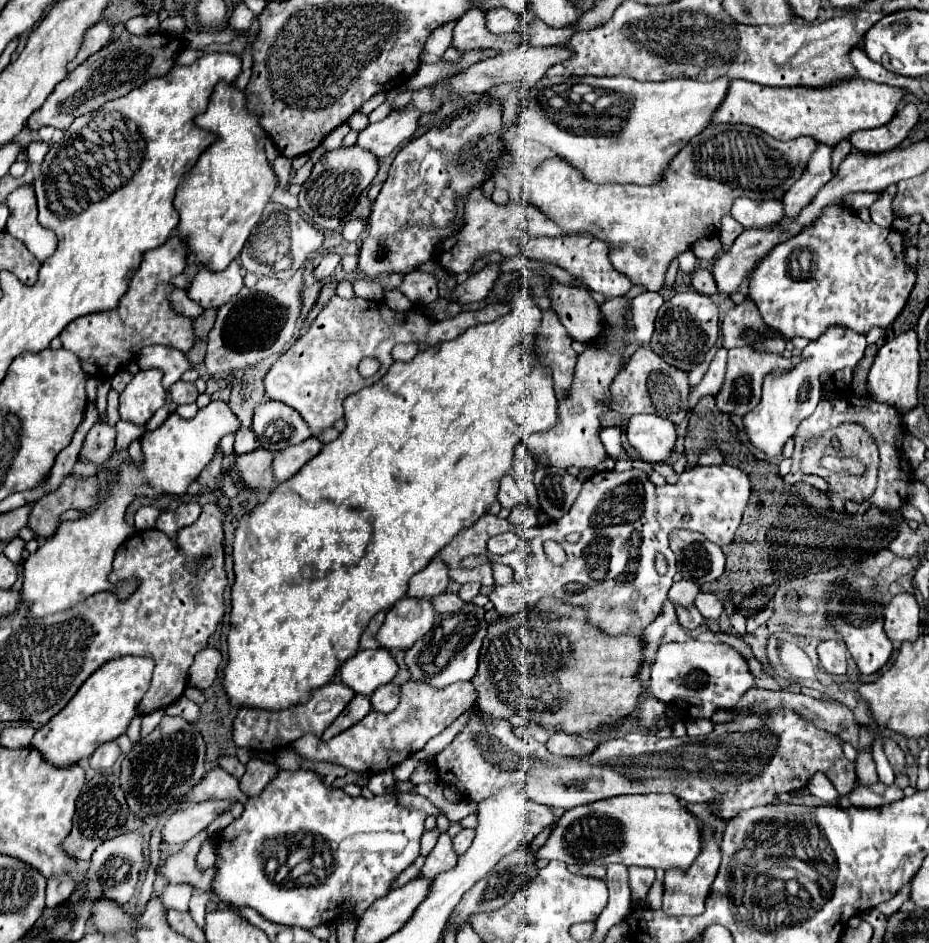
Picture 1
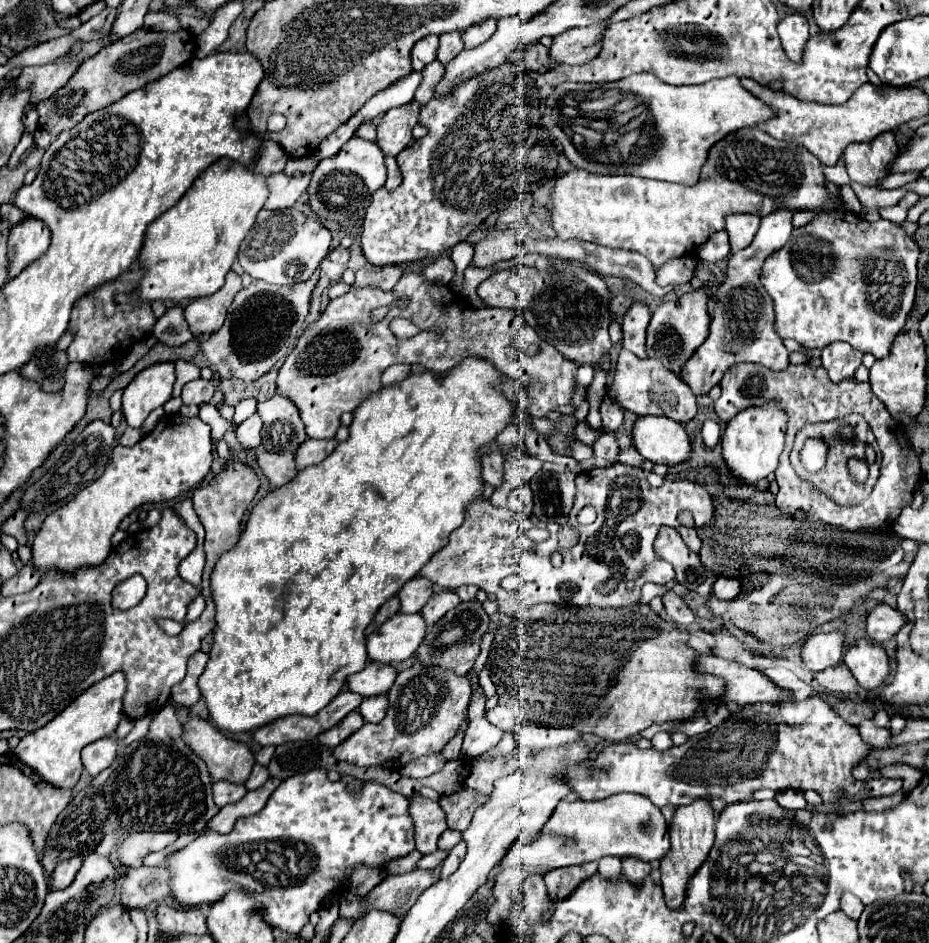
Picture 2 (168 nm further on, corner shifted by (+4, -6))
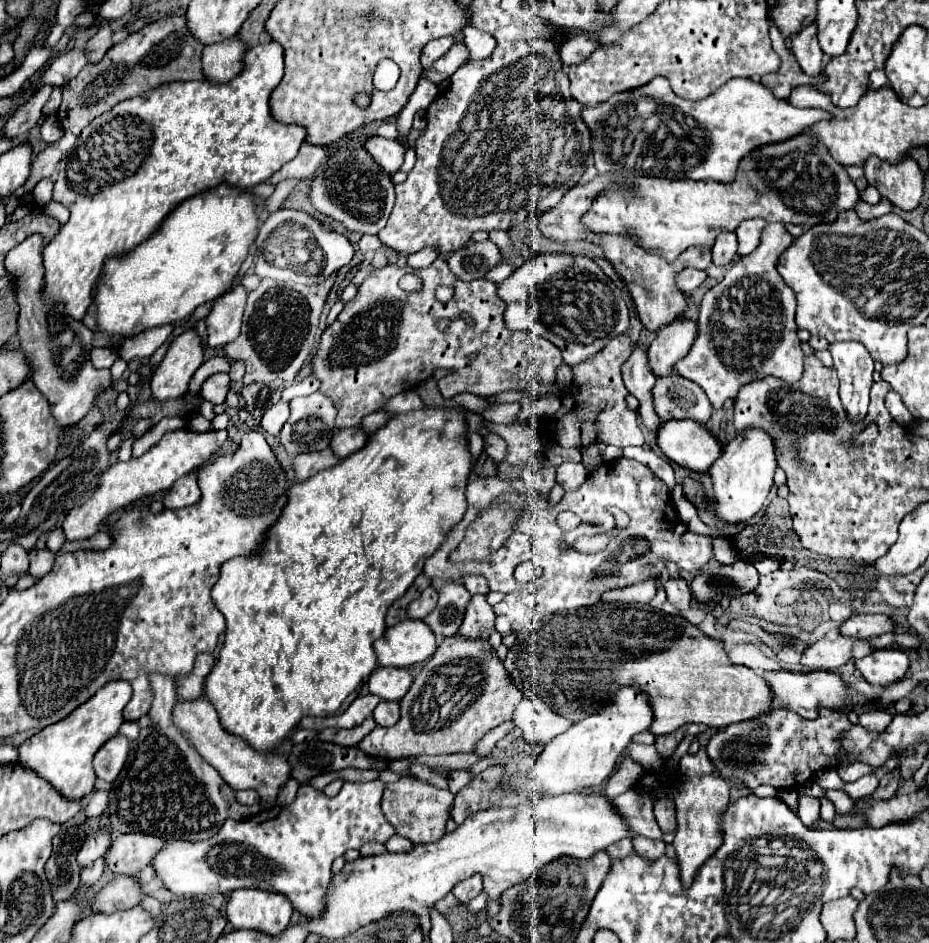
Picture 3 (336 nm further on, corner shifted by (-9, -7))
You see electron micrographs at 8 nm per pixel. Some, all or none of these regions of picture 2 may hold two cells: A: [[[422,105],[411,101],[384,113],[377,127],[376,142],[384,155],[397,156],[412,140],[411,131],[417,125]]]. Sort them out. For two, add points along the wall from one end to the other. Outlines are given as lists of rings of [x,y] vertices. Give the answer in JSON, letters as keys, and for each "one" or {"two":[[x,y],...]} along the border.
{"A":"one"}

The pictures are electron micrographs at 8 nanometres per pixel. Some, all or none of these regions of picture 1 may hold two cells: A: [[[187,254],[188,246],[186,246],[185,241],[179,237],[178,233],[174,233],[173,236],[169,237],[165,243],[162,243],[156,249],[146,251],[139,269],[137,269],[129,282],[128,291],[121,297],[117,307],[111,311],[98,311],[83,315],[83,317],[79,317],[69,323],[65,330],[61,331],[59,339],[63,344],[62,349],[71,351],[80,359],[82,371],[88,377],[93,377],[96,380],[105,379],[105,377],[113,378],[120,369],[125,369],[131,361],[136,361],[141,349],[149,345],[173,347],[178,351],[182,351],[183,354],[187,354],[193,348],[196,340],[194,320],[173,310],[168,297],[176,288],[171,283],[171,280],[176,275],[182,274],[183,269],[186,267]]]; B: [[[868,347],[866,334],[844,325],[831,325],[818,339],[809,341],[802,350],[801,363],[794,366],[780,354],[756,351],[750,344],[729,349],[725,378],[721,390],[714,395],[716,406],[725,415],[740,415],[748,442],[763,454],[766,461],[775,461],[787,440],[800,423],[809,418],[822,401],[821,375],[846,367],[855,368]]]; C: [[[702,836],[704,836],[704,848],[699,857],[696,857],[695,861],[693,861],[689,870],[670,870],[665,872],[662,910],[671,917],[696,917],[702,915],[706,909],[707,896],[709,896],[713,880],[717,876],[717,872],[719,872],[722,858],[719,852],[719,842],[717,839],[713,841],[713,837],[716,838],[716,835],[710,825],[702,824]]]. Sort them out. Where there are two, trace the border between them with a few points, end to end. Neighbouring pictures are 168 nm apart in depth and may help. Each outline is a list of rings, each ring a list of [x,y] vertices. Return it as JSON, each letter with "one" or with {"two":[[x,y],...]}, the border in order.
{"A":"one","B":{"two":[[793,365],[787,370],[771,370],[763,378],[760,399],[742,417]]},"C":"one"}

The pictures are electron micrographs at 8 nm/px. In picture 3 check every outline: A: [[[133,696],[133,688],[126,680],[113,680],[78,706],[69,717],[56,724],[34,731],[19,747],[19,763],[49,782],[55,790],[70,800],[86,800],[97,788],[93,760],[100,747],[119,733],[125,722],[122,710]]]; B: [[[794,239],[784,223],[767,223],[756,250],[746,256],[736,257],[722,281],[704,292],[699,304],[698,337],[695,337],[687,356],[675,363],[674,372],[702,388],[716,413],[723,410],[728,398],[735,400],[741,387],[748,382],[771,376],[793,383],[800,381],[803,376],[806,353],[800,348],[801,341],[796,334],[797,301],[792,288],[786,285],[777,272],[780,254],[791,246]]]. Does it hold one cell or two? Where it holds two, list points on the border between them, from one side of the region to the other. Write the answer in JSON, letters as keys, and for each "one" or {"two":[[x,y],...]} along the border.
{"A":"one","B":"one"}

